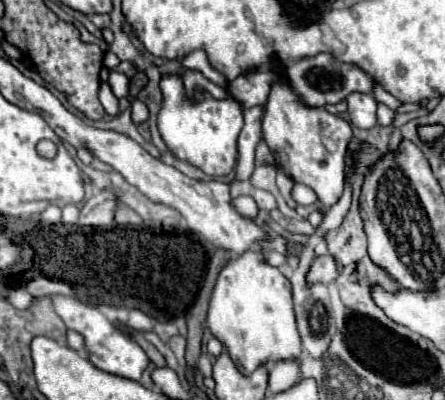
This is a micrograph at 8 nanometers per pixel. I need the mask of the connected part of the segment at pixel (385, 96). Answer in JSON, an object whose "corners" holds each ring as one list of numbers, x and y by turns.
{"corners":[[375,83,375,91,371,91,371,93,373,93,373,97,375,97,379,103,385,103,385,105,387,105,389,109,393,109,393,111,401,105,399,99,395,99,391,93,387,93,387,91,385,91,381,85,377,85,377,83]]}

